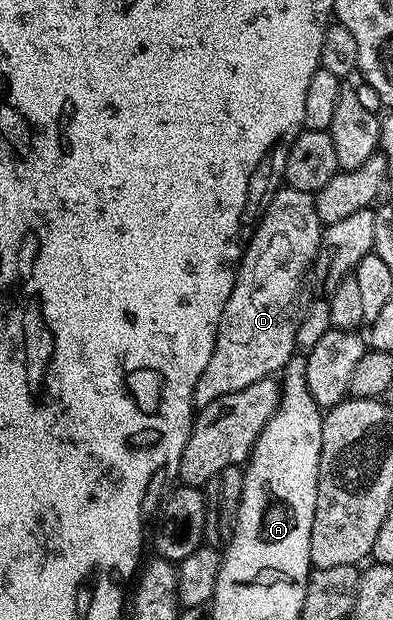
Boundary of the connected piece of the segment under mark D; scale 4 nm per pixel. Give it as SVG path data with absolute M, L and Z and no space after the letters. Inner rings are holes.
M278 188L237 266L235 287L219 322L215 351L195 387L194 406L206 405L223 395L243 391L243 387L251 387L259 379L280 374L294 360L301 288L305 285L305 276L308 273L310 276L314 268L322 232L314 194Z

